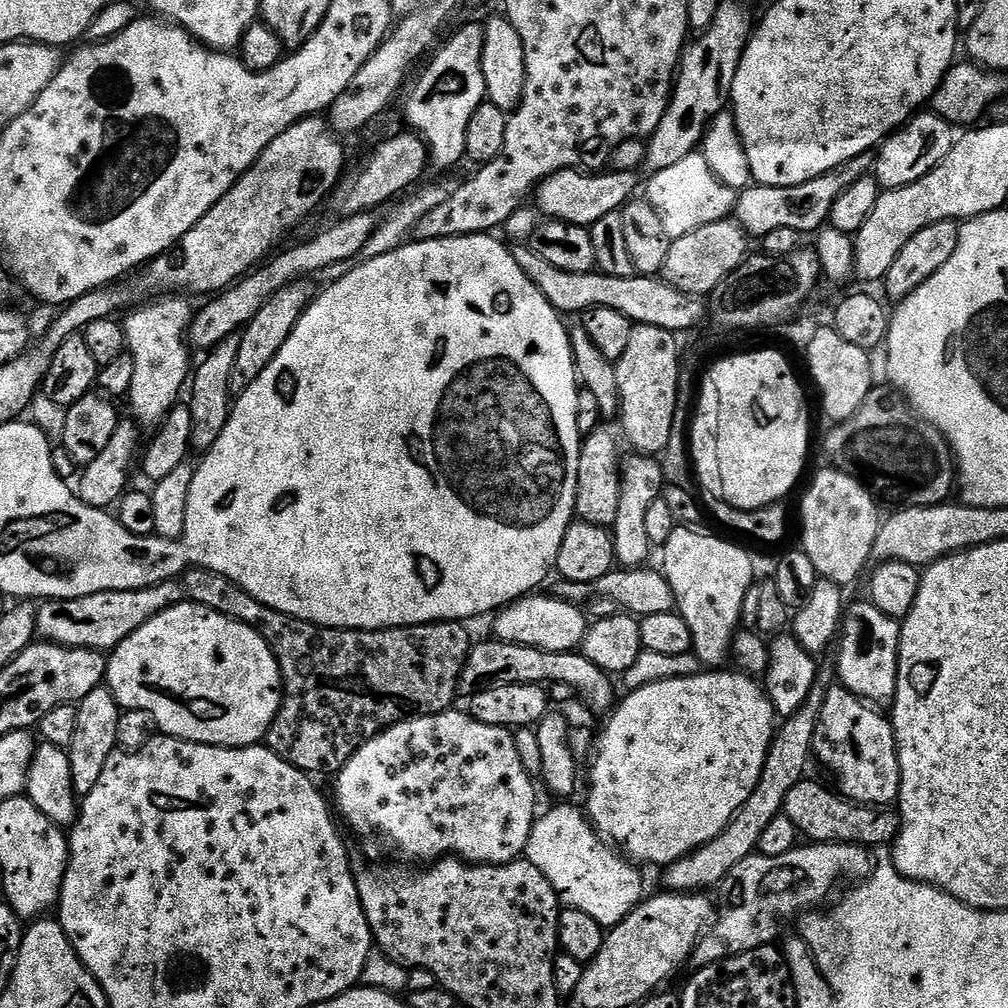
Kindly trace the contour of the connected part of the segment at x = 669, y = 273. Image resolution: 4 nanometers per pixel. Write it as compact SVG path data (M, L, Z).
M735 219L711 222L710 225L702 226L690 234L681 236L680 240L669 243L662 273L663 279L688 296L707 297L748 259L750 255L748 243L750 243L748 233L736 223Z

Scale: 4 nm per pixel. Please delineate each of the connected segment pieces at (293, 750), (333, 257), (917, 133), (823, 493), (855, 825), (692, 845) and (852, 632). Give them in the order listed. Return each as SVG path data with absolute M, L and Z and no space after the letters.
M194 567L189 568L187 572L183 573L182 587L185 597L187 597L191 603L206 606L218 614L226 614L230 618L234 618L238 622L250 626L258 634L262 634L262 638L268 643L274 655L276 655L276 661L280 667L280 683L282 685L280 709L268 731L266 746L271 752L278 754L278 758L290 762L290 766L307 772L313 777L321 778L320 776L326 775L327 772L329 772L329 774L339 772L340 767L344 765L371 736L378 735L379 732L383 732L384 729L389 728L390 725L408 720L412 716L433 716L439 712L447 712L455 705L452 703L455 702L456 696L458 697L462 666L466 666L468 651L471 650L474 643L473 637L468 637L468 632L464 629L467 627L465 627L463 623L455 620L440 620L436 624L415 624L414 626L406 626L405 628L379 628L373 632L364 632L360 628L323 628L317 624L311 624L305 620L299 620L293 616L282 614L278 610L274 610L270 606L258 602L250 594L246 594L246 590L242 590L234 582L230 582L230 578L226 578L214 570Z
M380 210L370 212L359 212L353 216L346 216L337 219L337 224L329 226L325 232L317 234L313 240L308 240L305 244L298 244L286 252L279 251L272 259L259 265L258 270L239 279L231 288L219 293L204 309L197 311L192 318L192 325L188 328L188 342L193 349L201 348L207 350L213 348L222 338L239 333L244 325L266 306L266 302L278 290L289 288L291 284L307 279L306 276L315 277L322 270L334 266L338 262L356 260L359 257L362 246L370 242L374 230L385 218L385 213Z
M931 110L921 111L912 117L903 128L896 129L883 144L879 145L874 156L874 179L881 189L905 188L918 178L926 178L950 154L954 143L953 125L937 116Z
M831 466L825 469L813 478L800 504L800 540L819 579L847 586L859 578L860 571L869 567L868 560L873 559L874 542L882 523L881 505L854 477Z
M805 778L786 794L783 815L794 822L797 833L801 837L817 844L858 844L873 846L872 844L891 845L900 830L899 815L888 806L869 806L857 804L854 800L847 800L839 791L831 787L823 788L816 780Z
M701 670L695 676L683 676L673 680L654 682L650 686L642 686L638 690L628 692L625 700L611 709L608 721L604 729L595 737L594 747L591 751L588 768L588 808L586 815L592 821L593 828L605 844L612 845L627 859L637 865L660 864L667 866L682 857L688 856L694 850L698 850L703 844L708 844L734 818L734 814L754 794L754 790L760 781L762 766L768 757L768 747L772 745L774 729L778 724L778 717L772 709L772 703L768 701L768 694L763 687L751 675L745 675L739 670Z
M867 599L857 604L849 603L844 609L838 636L840 653L836 656L834 672L842 687L869 705L890 706L896 701L900 625L901 621L895 620L890 614L882 614L882 610L878 610L878 606Z

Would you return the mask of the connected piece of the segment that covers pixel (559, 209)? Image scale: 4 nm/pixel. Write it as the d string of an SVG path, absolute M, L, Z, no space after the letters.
M567 168L539 184L534 192L534 204L541 217L591 229L598 218L606 218L606 214L611 212L620 212L637 195L635 171L608 170L605 176L591 176L584 171L588 170Z

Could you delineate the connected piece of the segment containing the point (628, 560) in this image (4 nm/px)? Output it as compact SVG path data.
M635 454L624 456L620 465L620 493L618 494L618 516L614 518L611 526L612 545L616 551L616 564L621 567L641 567L649 563L648 555L654 552L654 545L646 534L646 510L650 510L655 500L661 499L663 488L666 488L664 470L659 459L648 454Z

